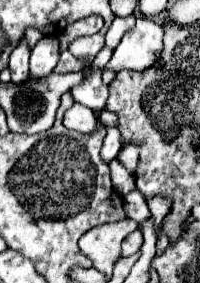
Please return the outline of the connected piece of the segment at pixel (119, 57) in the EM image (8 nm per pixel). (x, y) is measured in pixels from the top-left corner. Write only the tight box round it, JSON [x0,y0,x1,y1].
[108,16,164,72]

